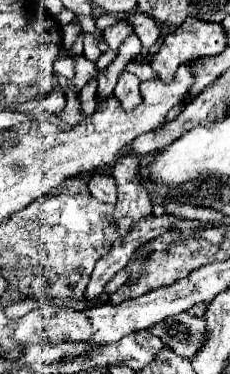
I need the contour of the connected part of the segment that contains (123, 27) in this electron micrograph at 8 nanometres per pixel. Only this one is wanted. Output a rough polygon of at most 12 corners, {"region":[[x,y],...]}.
{"region":[[118,19],[116,25],[104,29],[102,37],[110,49],[118,49],[134,27],[128,19]]}

